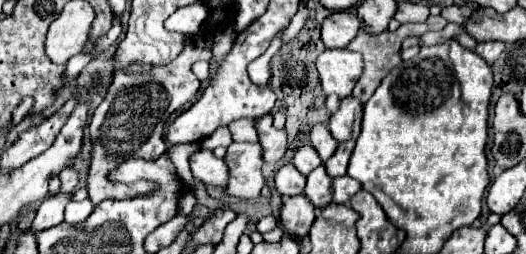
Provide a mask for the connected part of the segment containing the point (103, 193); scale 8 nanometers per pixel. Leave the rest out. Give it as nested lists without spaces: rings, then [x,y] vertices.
[[[186,36],[186,46],[176,60],[164,66],[150,64],[130,64],[124,70],[116,70],[112,82],[106,90],[102,104],[96,108],[90,122],[90,140],[92,140],[92,160],[86,176],[88,198],[98,206],[106,198],[132,200],[136,196],[150,196],[158,186],[154,182],[134,182],[120,184],[108,180],[108,174],[130,158],[158,160],[166,150],[164,144],[164,126],[174,112],[180,112],[198,92],[200,82],[192,74],[190,66],[196,60],[208,60],[210,52],[198,48],[192,36]]]

